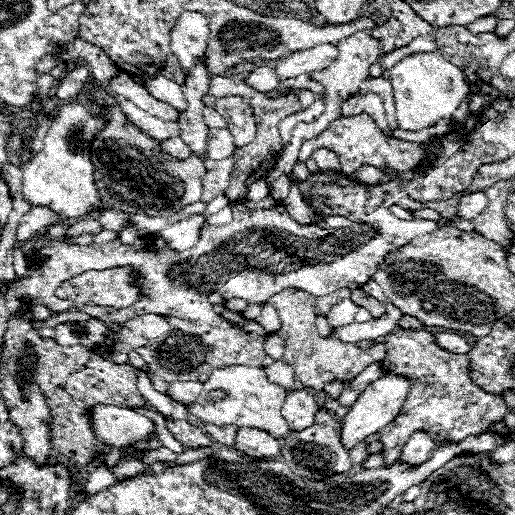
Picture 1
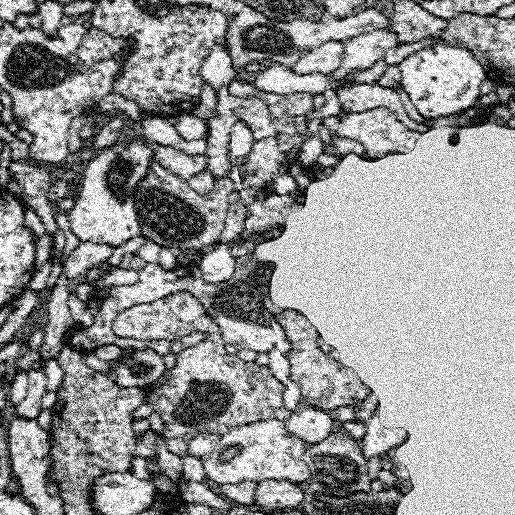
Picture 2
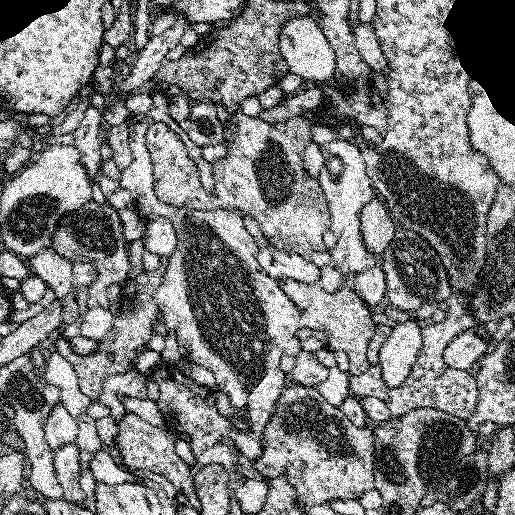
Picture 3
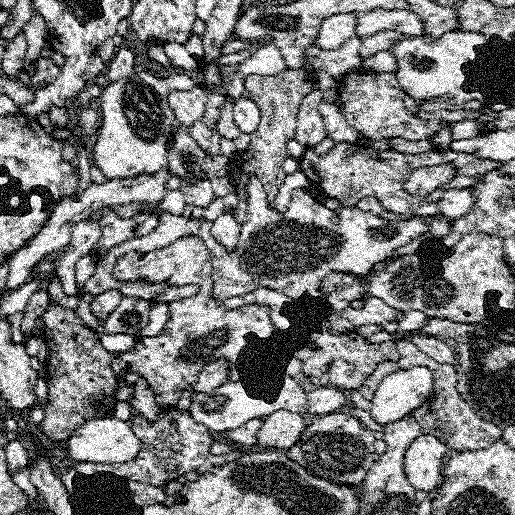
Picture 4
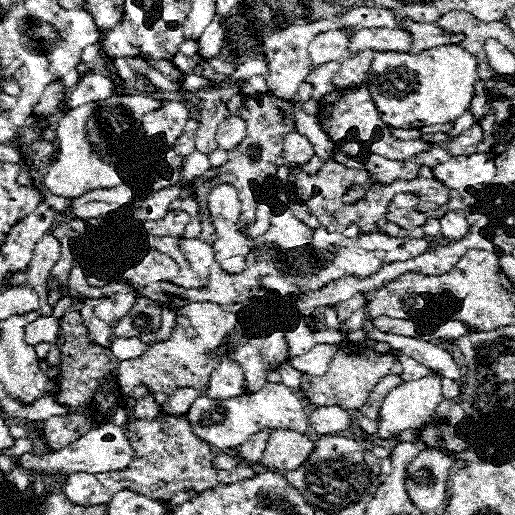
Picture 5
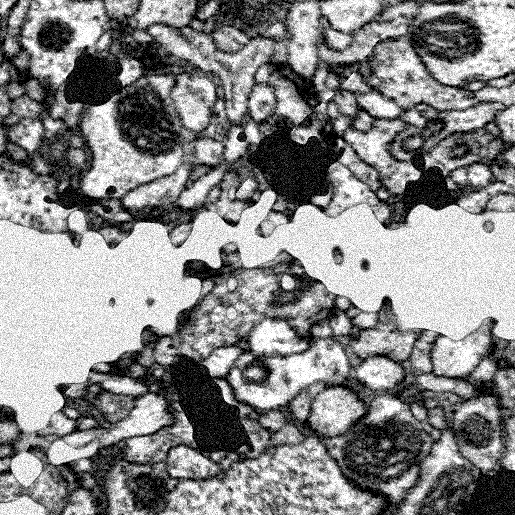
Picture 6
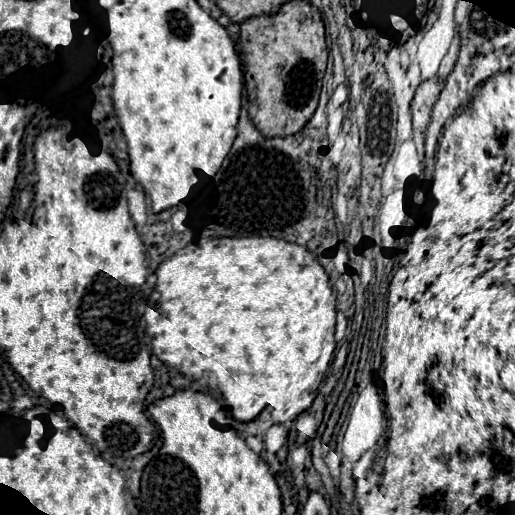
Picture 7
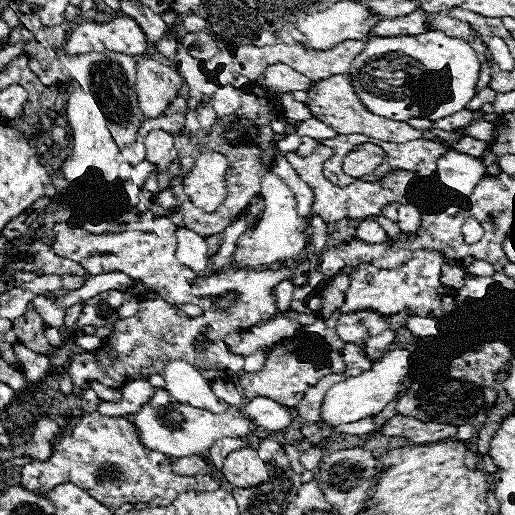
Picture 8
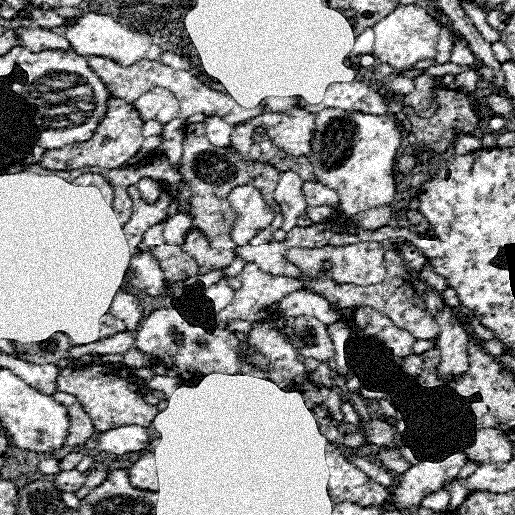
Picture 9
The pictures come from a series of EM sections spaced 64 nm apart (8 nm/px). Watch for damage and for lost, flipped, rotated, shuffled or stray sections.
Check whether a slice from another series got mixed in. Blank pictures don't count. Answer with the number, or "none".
7

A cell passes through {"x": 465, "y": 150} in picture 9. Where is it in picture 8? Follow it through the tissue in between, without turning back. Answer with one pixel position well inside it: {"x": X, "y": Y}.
{"x": 11, "y": 103}

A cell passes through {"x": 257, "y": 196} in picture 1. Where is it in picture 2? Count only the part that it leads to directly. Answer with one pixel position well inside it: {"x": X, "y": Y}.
{"x": 285, "y": 185}

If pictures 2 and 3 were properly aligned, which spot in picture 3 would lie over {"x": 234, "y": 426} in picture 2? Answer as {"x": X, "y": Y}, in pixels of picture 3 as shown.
{"x": 315, "y": 187}

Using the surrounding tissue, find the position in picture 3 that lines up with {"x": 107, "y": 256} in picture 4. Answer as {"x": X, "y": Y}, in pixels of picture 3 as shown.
{"x": 136, "y": 126}

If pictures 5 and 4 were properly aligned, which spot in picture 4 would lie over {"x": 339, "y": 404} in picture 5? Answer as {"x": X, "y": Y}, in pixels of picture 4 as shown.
{"x": 340, "y": 384}

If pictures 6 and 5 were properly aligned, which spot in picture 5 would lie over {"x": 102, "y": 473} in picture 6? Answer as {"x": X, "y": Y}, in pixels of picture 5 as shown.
{"x": 45, "y": 500}

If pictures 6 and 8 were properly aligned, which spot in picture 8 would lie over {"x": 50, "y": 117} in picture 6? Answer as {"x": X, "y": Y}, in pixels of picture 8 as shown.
{"x": 40, "y": 87}

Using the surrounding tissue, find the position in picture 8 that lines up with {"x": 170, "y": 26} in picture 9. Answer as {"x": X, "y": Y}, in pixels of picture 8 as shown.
{"x": 278, "y": 0}

